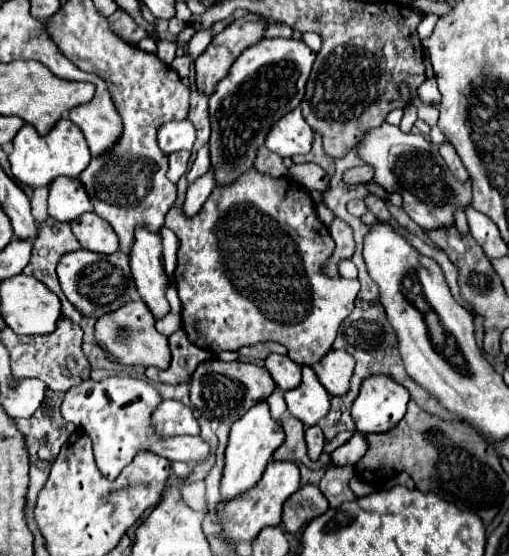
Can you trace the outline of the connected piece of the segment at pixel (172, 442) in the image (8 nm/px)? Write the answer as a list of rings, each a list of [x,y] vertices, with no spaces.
[[[108,377],[102,381],[84,381],[72,387],[62,399],[62,417],[78,427],[82,427],[94,445],[96,465],[106,479],[116,479],[116,475],[126,467],[138,449],[154,451],[170,461],[184,463],[204,463],[210,457],[210,445],[202,437],[156,437],[150,421],[150,413],[160,403],[158,391],[142,379],[134,377]]]

